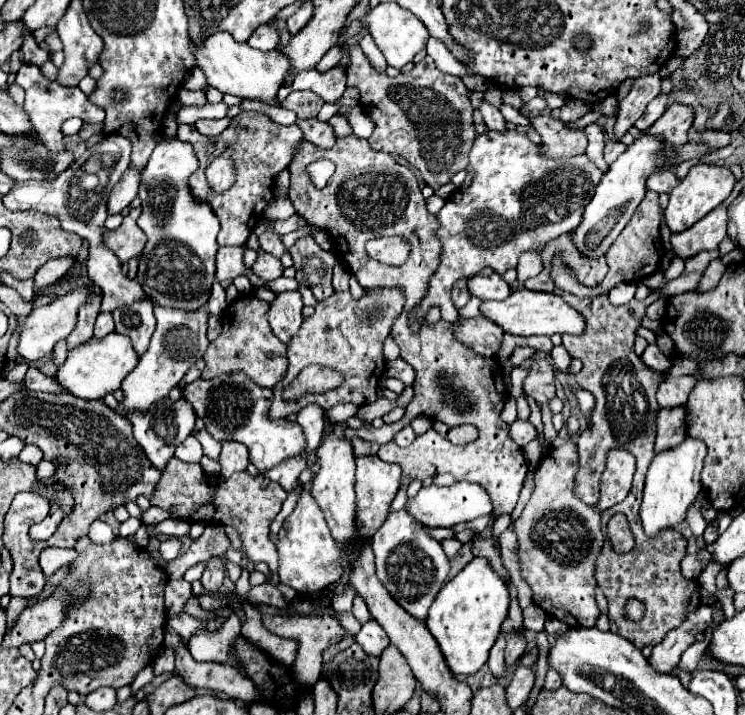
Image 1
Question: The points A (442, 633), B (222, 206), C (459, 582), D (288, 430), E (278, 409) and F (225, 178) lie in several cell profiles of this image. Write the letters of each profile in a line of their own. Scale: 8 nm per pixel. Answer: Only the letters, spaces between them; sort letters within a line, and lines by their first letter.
A C
B
D
E
F

